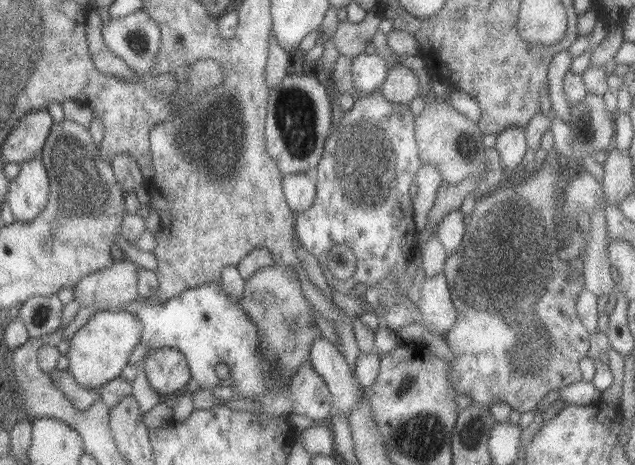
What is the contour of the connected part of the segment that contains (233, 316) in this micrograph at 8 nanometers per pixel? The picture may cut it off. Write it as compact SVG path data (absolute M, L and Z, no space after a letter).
M218 281L188 288L164 301L154 300L151 303L148 300L145 305L139 305L134 314L140 320L140 343L146 345L144 357L137 362L137 372L131 381L131 396L138 405L140 417L162 399L150 389L142 369L146 354L160 348L180 351L187 363L189 378L192 378L200 389L211 390L216 385L222 384L214 373L214 365L224 363L230 371L225 384L228 384L234 392L232 399L253 400L260 405L261 415L266 417L287 417L291 413L290 393L286 386L276 384L273 391L266 389L274 370L270 362L260 358L256 350L258 345L256 326L248 320L240 301L230 300Z

